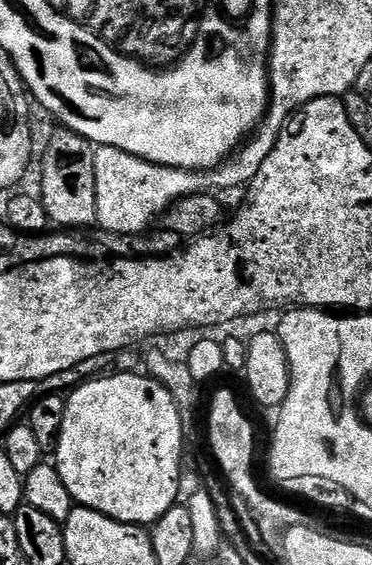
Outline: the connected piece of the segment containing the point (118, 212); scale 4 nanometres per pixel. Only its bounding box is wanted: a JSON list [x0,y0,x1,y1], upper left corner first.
[95,146,202,235]

